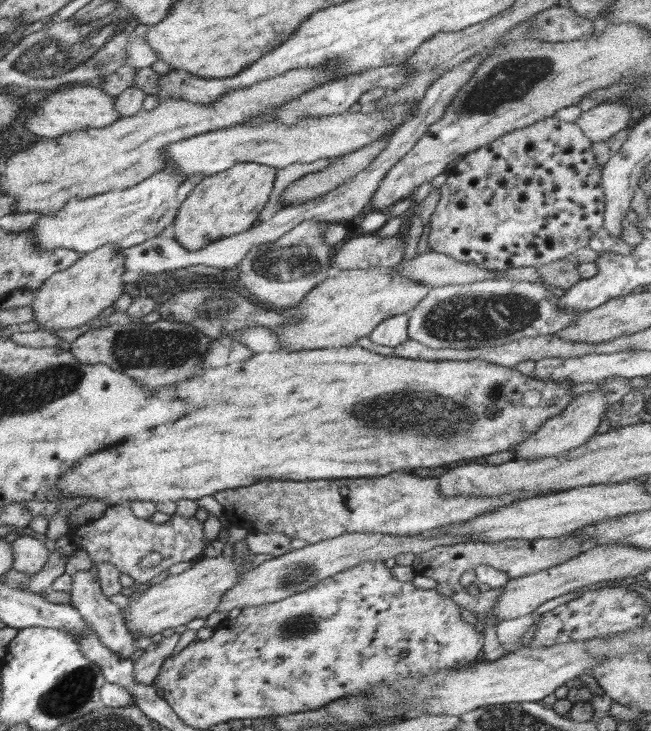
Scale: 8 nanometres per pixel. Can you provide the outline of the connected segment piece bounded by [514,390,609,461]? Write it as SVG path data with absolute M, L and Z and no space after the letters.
M595 390L574 396L572 402L566 408L552 418L547 418L528 438L514 446L514 460L535 460L538 458L556 458L568 454L568 450L574 450L584 446L584 443L594 436L596 428L602 422L604 411L609 404L604 401L602 391Z

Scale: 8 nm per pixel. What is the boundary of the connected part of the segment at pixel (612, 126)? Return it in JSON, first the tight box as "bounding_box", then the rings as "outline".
{"bounding_box":[575,100,630,142],"outline":[[[613,100],[581,112],[575,123],[592,142],[605,142],[613,134],[624,130],[630,119],[630,107]]]}

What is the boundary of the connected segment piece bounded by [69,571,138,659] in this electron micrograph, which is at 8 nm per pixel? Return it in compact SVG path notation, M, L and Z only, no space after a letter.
M77 571L72 576L72 590L69 591L71 595L70 605L74 607L81 615L82 618L88 622L93 628L93 631L99 636L100 642L115 652L122 658L132 658L138 654L136 647L136 639L132 637L131 632L125 625L123 619L123 612L116 604L112 604L108 597L104 596L100 590L100 584L94 580L90 571Z

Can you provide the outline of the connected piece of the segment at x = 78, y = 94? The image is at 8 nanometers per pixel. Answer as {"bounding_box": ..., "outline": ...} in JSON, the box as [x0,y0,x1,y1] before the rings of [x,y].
{"bounding_box":[26,84,118,139],"outline":[[[81,84],[50,94],[36,106],[32,116],[26,121],[26,128],[32,134],[48,139],[55,139],[66,133],[89,128],[104,128],[118,120],[118,112],[114,108],[114,98],[110,98],[98,85]]]}

